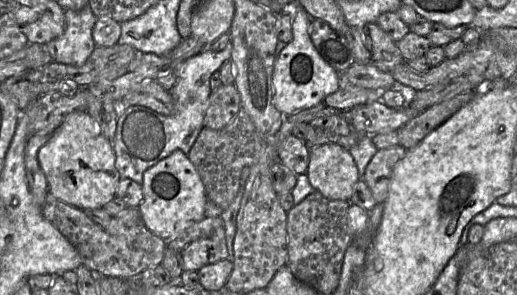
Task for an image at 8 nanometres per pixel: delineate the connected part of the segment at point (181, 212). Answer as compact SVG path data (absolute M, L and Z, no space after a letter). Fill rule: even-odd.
M181 150L174 151L145 171L142 183L143 199L138 207L146 228L169 243L205 216L207 197L200 176Z

